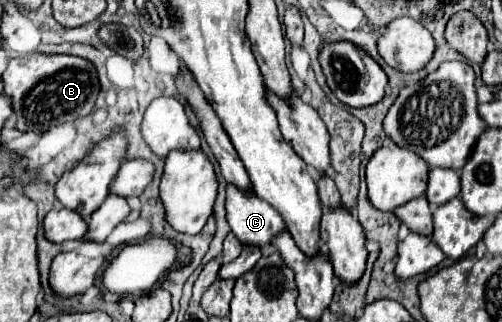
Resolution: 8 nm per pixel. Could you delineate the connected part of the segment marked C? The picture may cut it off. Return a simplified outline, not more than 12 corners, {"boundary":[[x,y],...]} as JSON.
{"boundary":[[227,186],[227,222],[259,250],[285,230],[273,206]]}

